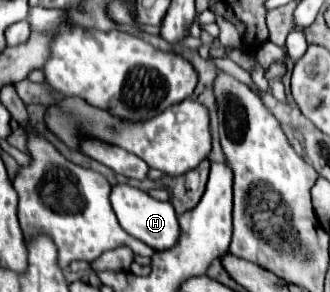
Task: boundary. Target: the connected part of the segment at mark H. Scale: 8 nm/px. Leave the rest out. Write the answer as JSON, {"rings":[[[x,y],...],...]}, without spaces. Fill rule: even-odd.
{"rings":[[[118,184],[118,186],[112,188],[110,202],[112,202],[112,208],[114,208],[116,216],[118,216],[120,226],[132,238],[142,240],[144,244],[148,244],[154,250],[170,250],[178,242],[180,222],[178,222],[178,216],[174,212],[174,208],[170,206],[170,202],[154,200],[146,192],[142,192],[138,188],[132,188],[132,186],[126,186],[126,184]]]}

